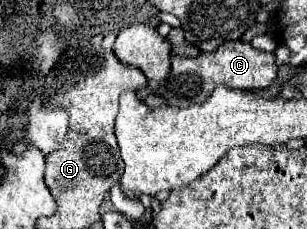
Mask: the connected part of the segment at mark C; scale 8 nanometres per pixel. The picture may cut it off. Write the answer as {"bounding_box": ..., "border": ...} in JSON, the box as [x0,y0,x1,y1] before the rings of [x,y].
{"bounding_box":[158,40,278,106],"border":[[[230,40],[218,46],[212,54],[200,54],[196,58],[186,56],[172,56],[172,70],[170,78],[158,90],[160,96],[166,98],[170,106],[190,106],[202,104],[216,86],[224,84],[234,90],[262,90],[268,88],[278,76],[276,56],[272,52],[262,52],[252,48],[250,42]]]}

